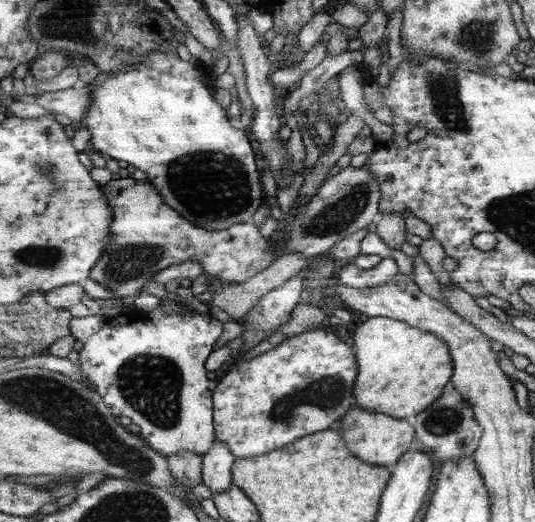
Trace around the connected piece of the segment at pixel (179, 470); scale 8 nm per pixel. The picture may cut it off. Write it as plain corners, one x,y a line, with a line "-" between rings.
182,451
168,457
171,472
178,483
193,487
203,482
203,456
194,451

